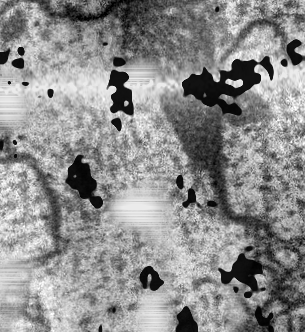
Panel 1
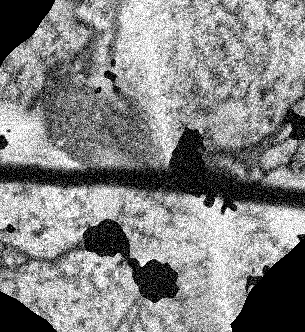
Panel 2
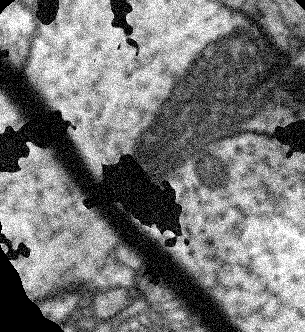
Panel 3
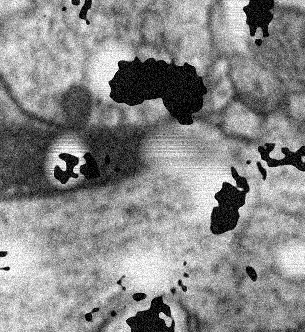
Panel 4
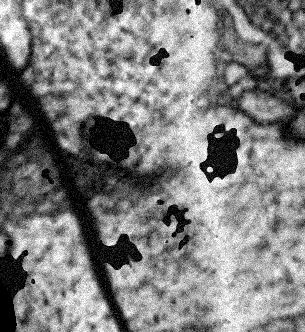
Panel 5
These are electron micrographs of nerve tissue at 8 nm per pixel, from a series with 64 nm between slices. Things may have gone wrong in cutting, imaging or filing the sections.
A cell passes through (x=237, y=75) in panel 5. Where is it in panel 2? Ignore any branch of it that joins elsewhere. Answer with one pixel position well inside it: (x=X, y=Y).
(x=282, y=155)

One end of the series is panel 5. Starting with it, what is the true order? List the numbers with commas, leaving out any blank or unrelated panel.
5, 1, 3, 4, 2

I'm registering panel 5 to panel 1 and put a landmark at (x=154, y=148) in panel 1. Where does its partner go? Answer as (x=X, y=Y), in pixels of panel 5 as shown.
(x=110, y=228)

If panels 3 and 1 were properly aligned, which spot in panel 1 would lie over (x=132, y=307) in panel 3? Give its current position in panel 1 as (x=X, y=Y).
(x=299, y=322)

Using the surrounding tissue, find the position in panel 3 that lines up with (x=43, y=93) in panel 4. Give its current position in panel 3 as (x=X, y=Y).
(x=245, y=156)

